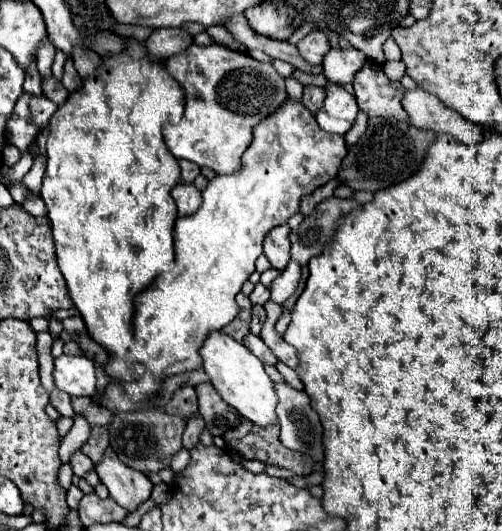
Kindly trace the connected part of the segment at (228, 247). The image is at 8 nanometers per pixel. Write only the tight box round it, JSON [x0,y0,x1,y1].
[128,97,348,377]

